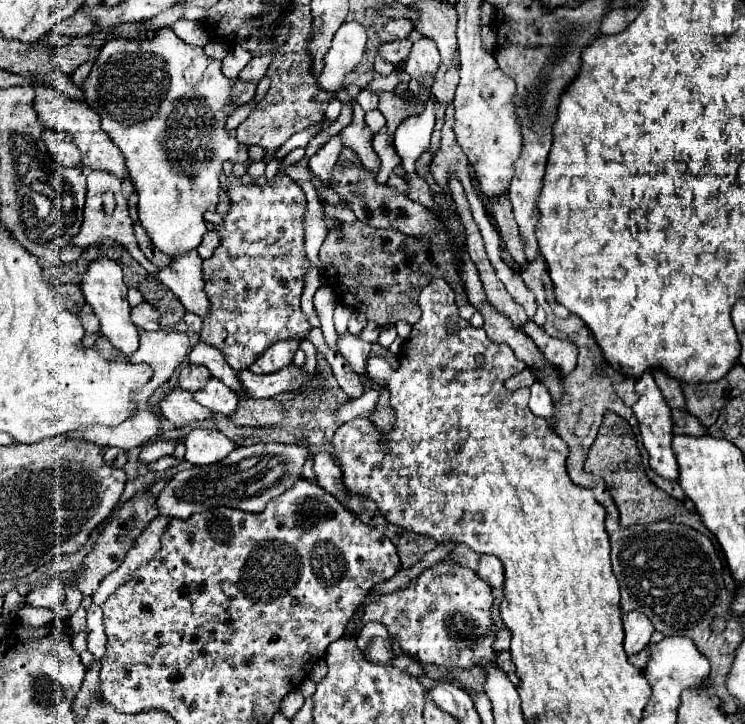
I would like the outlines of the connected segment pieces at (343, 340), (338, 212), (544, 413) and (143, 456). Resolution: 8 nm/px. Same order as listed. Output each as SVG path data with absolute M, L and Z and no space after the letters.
M344 333L344 335L338 335L338 341L336 341L336 351L352 365L354 373L360 377L362 383L368 381L366 377L366 359L370 355L370 343L362 341L360 337L354 337L350 333Z
M326 205L326 211L328 211L328 215L336 217L336 219L340 219L340 221L344 221L344 223L356 221L356 215L354 215L350 209L334 209L332 205Z
M534 383L534 387L530 387L532 395L530 395L530 411L536 415L536 417L542 417L542 419L548 419L552 415L552 397L548 395L546 387L542 383Z
M174 439L148 443L148 445L142 447L142 451L140 451L140 461L144 461L144 463L152 463L152 461L156 461L156 459L160 459L160 457L172 455L174 449L176 449L176 441L174 441Z

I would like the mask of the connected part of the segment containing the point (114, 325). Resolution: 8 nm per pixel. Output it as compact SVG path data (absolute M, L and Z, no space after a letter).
M100 257L98 261L90 263L86 273L84 273L84 279L80 283L80 289L84 293L84 299L88 305L92 305L94 313L98 315L100 319L100 331L106 335L106 339L126 357L134 355L134 351L138 349L138 329L136 325L130 321L130 305L126 301L126 285L122 281L122 269L118 267L116 261L110 261L110 259L104 259Z

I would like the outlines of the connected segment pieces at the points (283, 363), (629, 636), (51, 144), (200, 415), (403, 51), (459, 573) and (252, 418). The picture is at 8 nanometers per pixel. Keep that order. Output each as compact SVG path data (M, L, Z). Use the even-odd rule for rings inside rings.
M289 339L274 343L248 369L254 373L274 373L282 367L288 367L292 363L295 352L299 349L299 342L298 339Z
M628 611L622 615L624 621L624 649L628 655L640 653L654 633L654 625L650 619L638 611Z
M44 129L42 139L46 143L46 147L50 149L50 153L54 155L54 159L62 167L80 167L78 149L74 147L72 139L64 139L64 133L54 131L54 129Z
M180 387L168 391L166 399L160 401L160 411L170 423L174 423L176 429L188 425L190 421L212 417L212 411L206 411L206 407L194 401L190 391L180 391Z
M394 41L394 43L382 43L380 47L380 55L392 63L392 65L402 65L406 59L408 59L408 53L410 53L410 47L412 43L410 41Z
M440 561L424 569L404 589L398 589L388 595L380 595L376 601L362 605L360 625L354 629L360 631L362 625L370 621L378 621L388 629L388 635L394 641L394 645L402 653L418 659L420 663L440 665L440 667L464 667L464 669L484 667L498 655L498 651L494 649L496 627L492 621L492 603L494 603L494 597L492 597L490 585L482 581L472 569L462 567L460 563L454 563L454 561Z
M246 399L246 403L238 403L238 415L234 415L234 423L242 427L272 427L282 421L284 413L286 409L272 399Z

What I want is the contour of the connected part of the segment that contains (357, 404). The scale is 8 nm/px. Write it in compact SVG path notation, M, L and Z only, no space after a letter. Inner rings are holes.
M368 387L362 397L358 397L358 399L354 399L354 401L348 401L346 405L342 405L342 407L336 411L336 419L338 419L340 423L352 421L352 419L356 419L356 417L370 419L372 411L376 409L378 395L380 395L378 391L374 391L372 387Z

